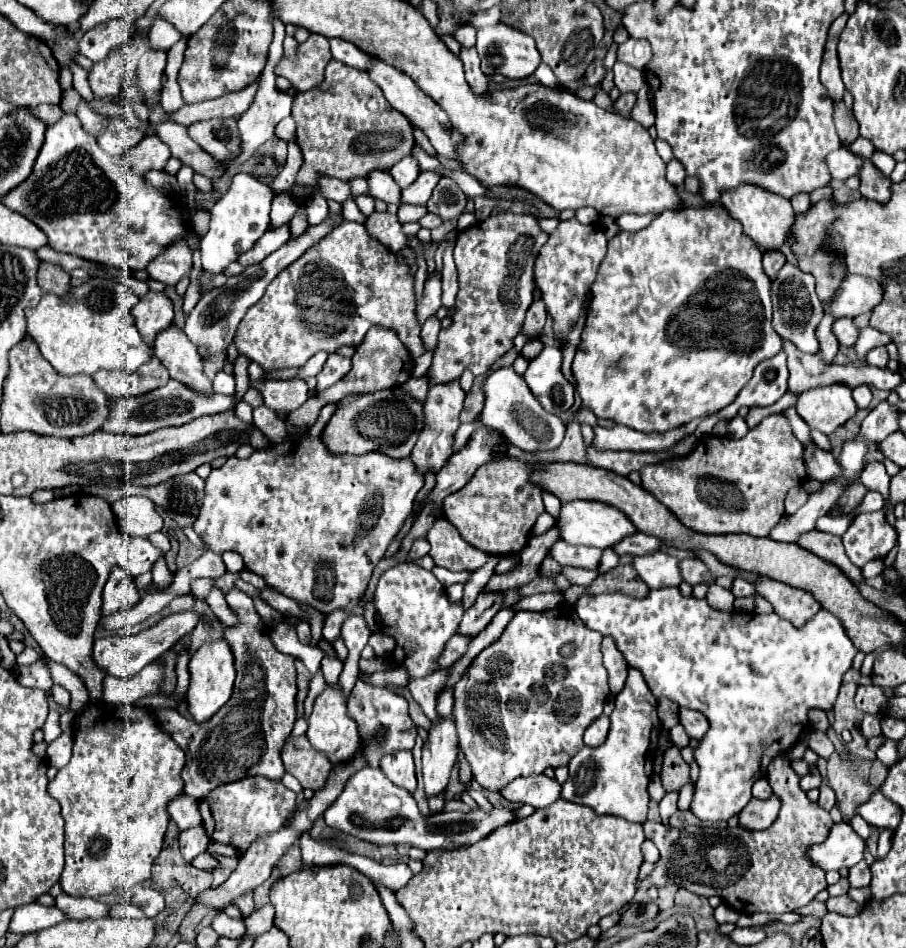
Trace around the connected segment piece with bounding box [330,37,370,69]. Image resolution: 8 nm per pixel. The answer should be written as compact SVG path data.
M332 37L330 39L330 49L334 59L350 65L350 67L358 67L358 69L366 69L368 67L368 55L362 53L362 49L358 49L356 45L350 45L350 41L342 41L340 37Z

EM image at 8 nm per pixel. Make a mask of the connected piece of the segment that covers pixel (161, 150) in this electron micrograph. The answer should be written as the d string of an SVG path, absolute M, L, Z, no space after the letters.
M150 135L144 137L126 157L122 157L122 163L126 163L136 175L144 177L152 169L162 171L168 159L170 159L168 145L158 135Z

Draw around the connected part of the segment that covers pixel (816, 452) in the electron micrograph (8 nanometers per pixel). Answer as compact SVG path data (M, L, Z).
M810 441L810 445L804 445L804 465L808 477L816 481L830 481L836 479L840 473L834 455L818 447L814 441Z

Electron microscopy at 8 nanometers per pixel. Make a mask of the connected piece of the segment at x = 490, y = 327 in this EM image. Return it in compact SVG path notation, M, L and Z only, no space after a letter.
M496 213L488 219L468 227L458 233L454 247L454 261L458 269L458 295L456 295L456 313L452 315L452 327L442 329L438 335L438 345L434 351L434 361L430 365L430 383L448 383L462 375L464 369L470 369L474 375L486 373L494 361L504 355L512 347L512 339L520 333L524 323L524 315L534 301L534 261L540 247L548 241L548 233L544 233L534 215L516 215L516 213Z

